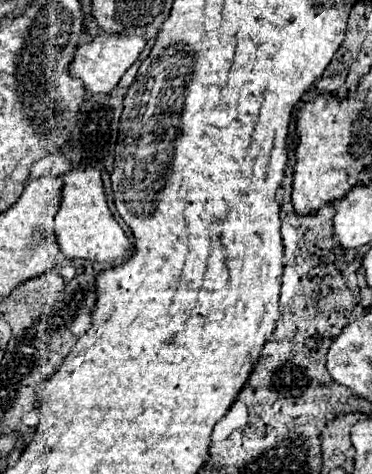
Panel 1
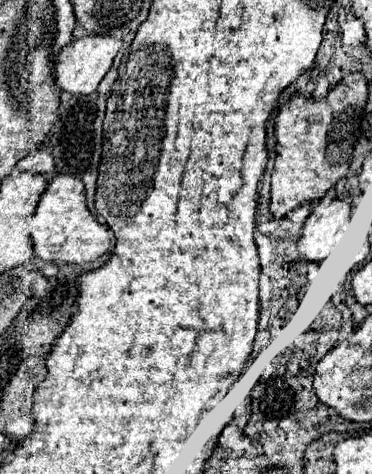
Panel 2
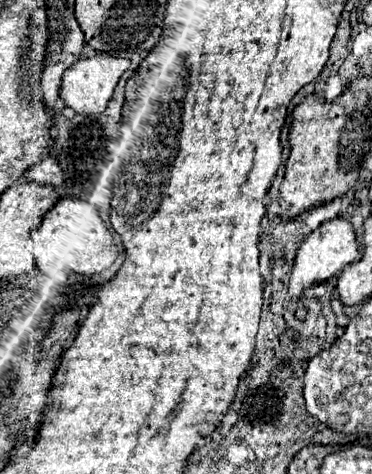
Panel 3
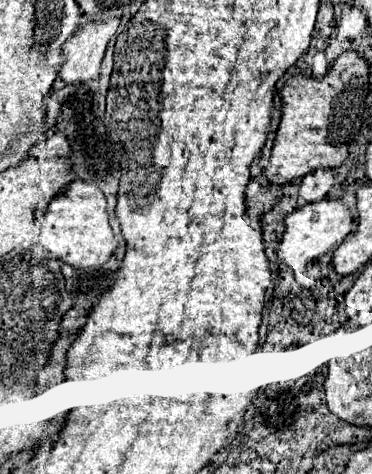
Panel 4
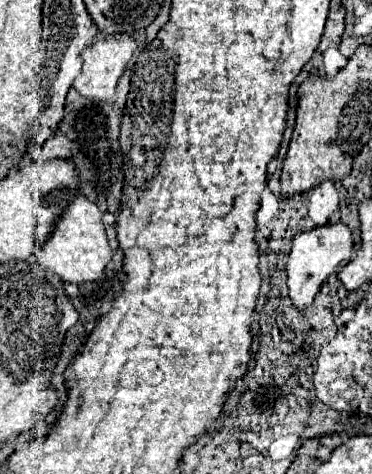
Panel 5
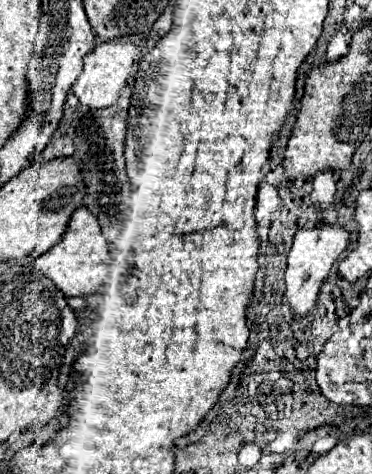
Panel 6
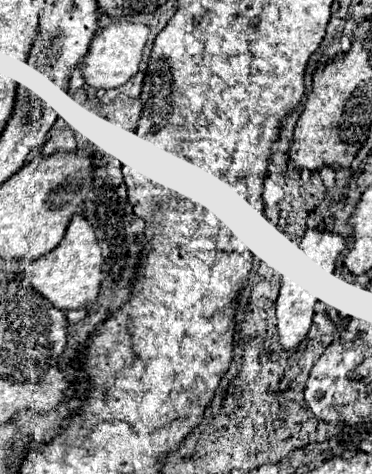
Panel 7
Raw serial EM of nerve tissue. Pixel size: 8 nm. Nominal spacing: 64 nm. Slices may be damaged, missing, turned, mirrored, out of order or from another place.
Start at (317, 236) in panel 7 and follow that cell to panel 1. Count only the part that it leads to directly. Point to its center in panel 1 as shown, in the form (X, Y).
(360, 215)

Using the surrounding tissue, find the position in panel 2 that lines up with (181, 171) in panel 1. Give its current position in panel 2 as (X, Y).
(164, 172)

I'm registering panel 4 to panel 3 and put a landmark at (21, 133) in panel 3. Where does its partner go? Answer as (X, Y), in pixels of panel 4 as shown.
(26, 118)

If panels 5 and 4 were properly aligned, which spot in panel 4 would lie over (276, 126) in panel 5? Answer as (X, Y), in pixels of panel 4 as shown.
(265, 113)

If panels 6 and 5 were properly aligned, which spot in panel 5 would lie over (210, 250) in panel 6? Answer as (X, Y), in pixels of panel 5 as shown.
(209, 256)

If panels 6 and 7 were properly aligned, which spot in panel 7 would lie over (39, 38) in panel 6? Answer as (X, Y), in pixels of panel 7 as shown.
(45, 22)

